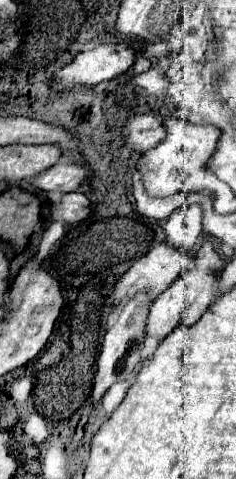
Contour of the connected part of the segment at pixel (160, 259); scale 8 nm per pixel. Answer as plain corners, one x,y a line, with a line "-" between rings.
159,243
147,255
135,261
131,269
117,281
113,291
113,305
119,305
125,297
139,291
153,291
159,295
171,281
189,267
187,253
179,251
171,243

